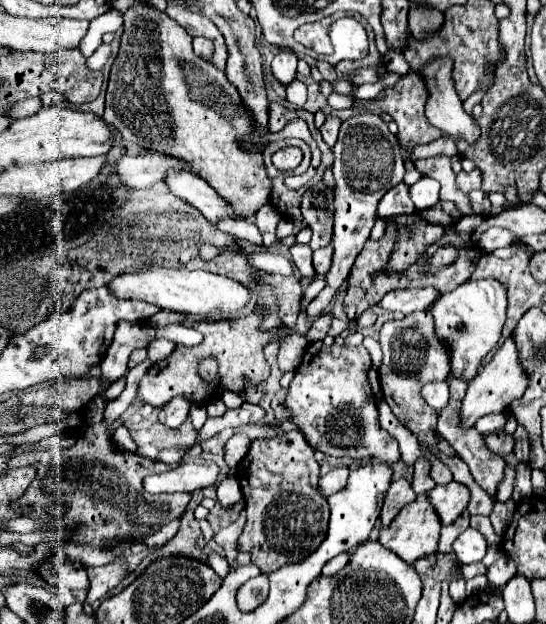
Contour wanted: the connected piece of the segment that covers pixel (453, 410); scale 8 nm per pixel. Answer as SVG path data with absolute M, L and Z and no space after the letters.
M449 375L449 377L447 377L447 383L449 383L449 393L451 393L451 395L449 395L449 405L445 405L445 409L441 409L441 413L439 413L437 431L439 431L439 435L459 453L459 457L469 465L469 469L471 469L475 481L477 481L485 491L497 489L499 481L503 479L503 465L505 465L505 461L503 461L501 457L493 455L493 453L485 447L483 437L481 437L475 429L463 431L463 429L459 427L459 405L461 405L461 399L463 399L463 395L465 395L467 381L461 381L461 377Z

